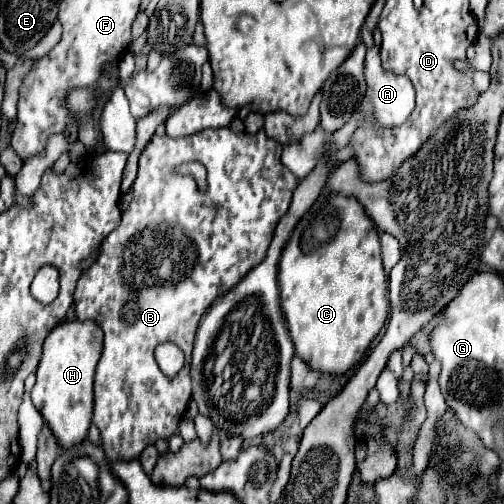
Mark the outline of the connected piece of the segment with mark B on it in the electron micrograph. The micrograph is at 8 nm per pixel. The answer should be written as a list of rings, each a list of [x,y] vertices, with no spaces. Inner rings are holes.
[[[219,128],[219,130],[203,130],[185,138],[169,138],[169,136],[153,136],[153,140],[147,144],[147,148],[141,154],[139,160],[139,176],[133,184],[135,190],[135,198],[129,206],[127,212],[123,212],[121,224],[113,230],[105,238],[103,246],[101,246],[101,254],[97,258],[97,262],[93,262],[89,266],[87,272],[81,274],[77,288],[73,294],[73,305],[75,306],[75,314],[79,320],[93,320],[103,328],[105,340],[103,340],[103,354],[101,360],[97,364],[97,372],[95,372],[95,412],[93,412],[93,424],[101,430],[101,440],[103,440],[103,450],[107,454],[109,460],[133,460],[137,458],[145,446],[155,444],[157,440],[169,440],[173,434],[179,432],[179,422],[187,410],[187,402],[191,398],[191,376],[189,376],[189,356],[193,350],[193,340],[195,340],[195,332],[197,332],[197,324],[201,320],[201,316],[205,314],[205,310],[213,304],[215,298],[223,296],[225,292],[229,292],[229,288],[235,288],[239,284],[239,280],[257,264],[261,264],[261,260],[265,258],[265,252],[271,244],[273,232],[277,222],[281,220],[281,216],[287,212],[289,204],[291,204],[291,196],[293,190],[297,188],[299,180],[281,164],[281,150],[283,146],[279,146],[275,140],[269,140],[265,130],[259,130],[255,134],[247,134],[247,132],[233,132],[231,128]],[[181,162],[203,162],[203,166],[207,168],[207,190],[201,192],[197,188],[197,182],[193,180],[193,176],[181,176],[175,174],[175,168]],[[161,342],[175,342],[183,352],[185,352],[185,366],[183,370],[175,376],[175,378],[167,378],[157,362],[153,362],[153,350],[157,344]]]

